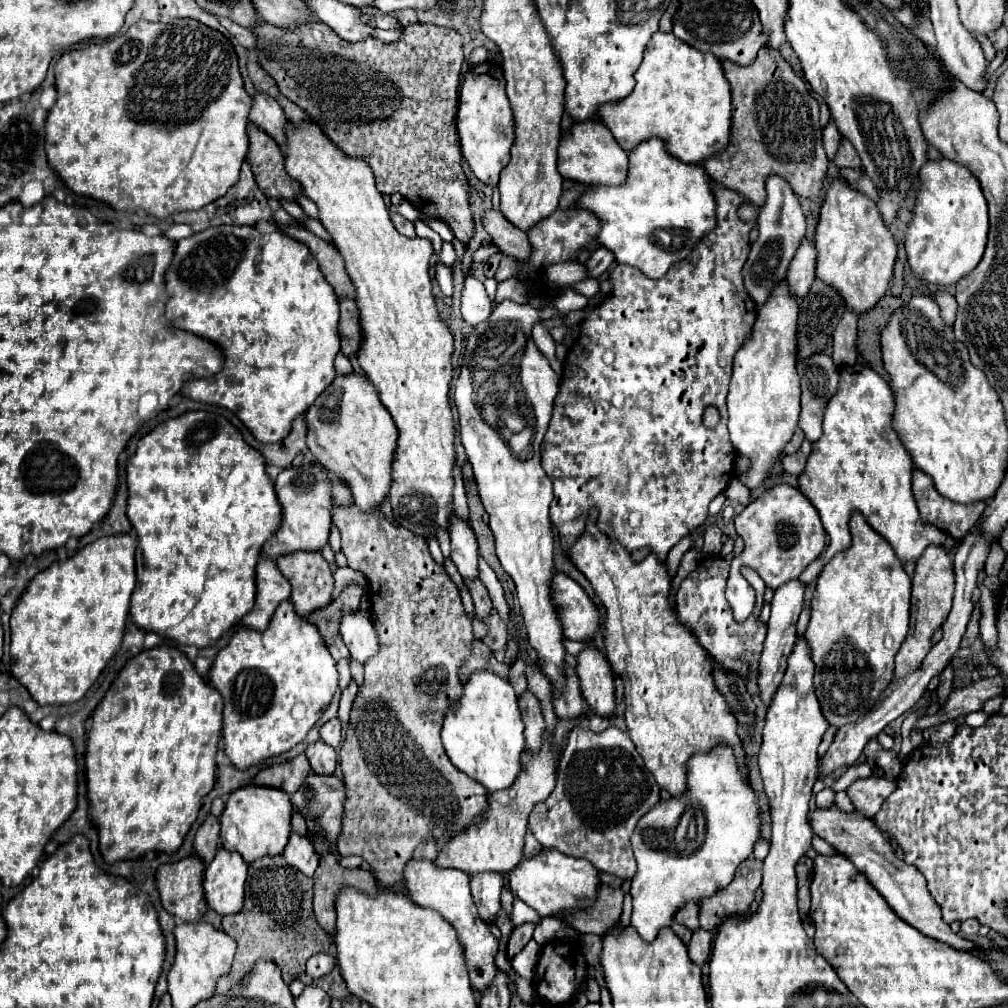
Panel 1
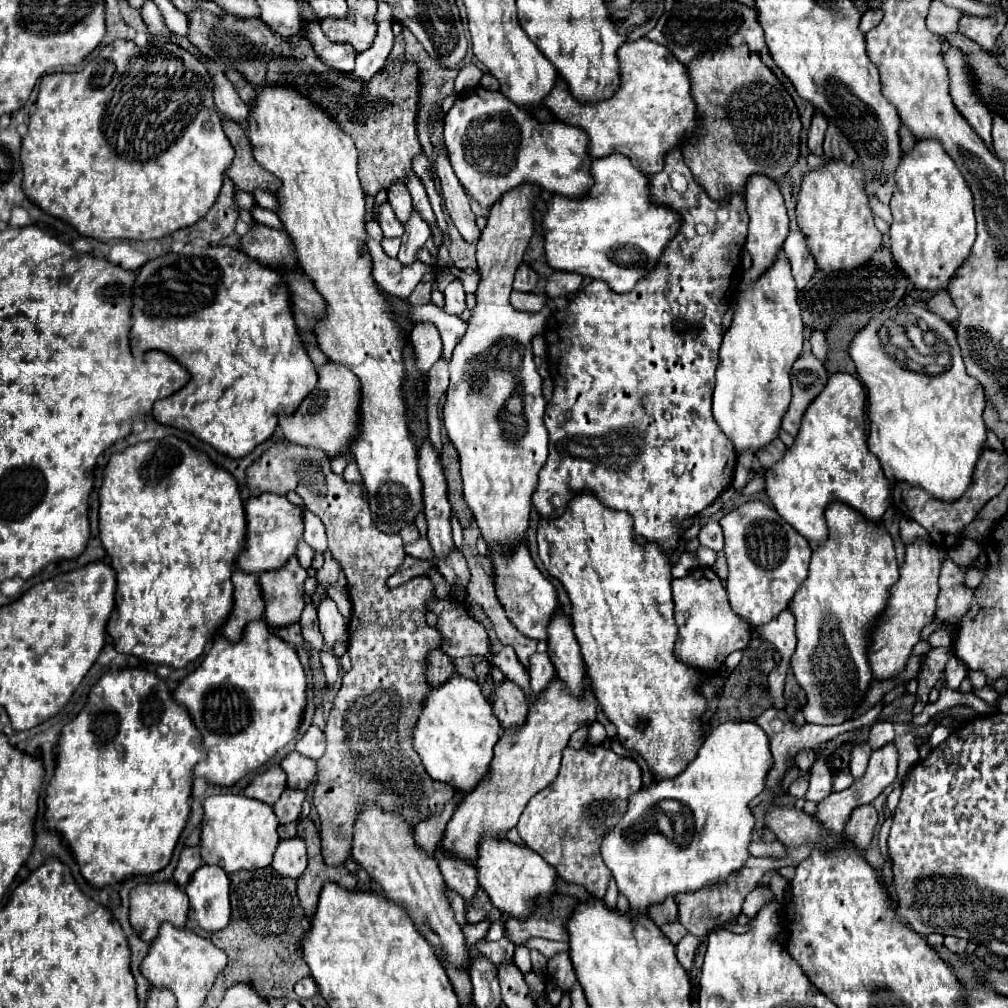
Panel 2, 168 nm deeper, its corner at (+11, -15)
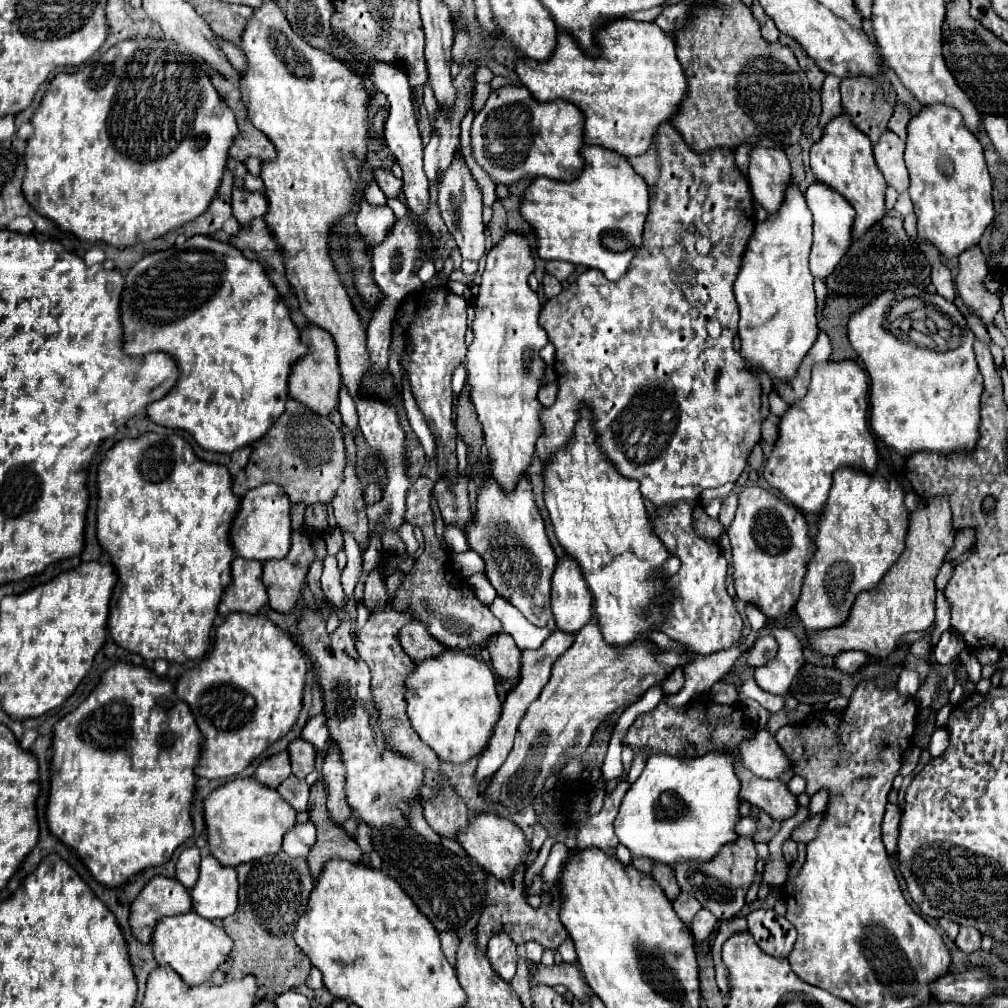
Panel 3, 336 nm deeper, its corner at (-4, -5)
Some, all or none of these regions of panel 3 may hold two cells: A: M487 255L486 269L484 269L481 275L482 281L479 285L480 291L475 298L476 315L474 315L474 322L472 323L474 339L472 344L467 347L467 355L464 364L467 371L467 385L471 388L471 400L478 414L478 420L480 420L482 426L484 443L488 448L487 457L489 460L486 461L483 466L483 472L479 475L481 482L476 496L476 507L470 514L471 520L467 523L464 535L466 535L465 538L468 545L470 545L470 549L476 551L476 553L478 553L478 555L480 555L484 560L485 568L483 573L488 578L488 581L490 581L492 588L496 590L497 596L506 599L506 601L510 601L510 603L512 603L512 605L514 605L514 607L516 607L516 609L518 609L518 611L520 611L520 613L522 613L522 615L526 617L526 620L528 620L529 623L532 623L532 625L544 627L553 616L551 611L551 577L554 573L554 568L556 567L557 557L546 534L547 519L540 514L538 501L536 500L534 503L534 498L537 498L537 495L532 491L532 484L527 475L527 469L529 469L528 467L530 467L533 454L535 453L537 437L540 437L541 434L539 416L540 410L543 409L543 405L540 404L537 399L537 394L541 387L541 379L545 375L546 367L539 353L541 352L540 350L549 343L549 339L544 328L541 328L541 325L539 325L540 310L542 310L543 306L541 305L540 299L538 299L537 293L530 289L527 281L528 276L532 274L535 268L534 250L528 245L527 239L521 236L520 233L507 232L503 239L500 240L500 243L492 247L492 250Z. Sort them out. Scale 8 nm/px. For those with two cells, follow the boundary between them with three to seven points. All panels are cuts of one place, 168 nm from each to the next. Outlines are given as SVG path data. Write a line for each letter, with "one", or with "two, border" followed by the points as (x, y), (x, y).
A: two, border (489, 460), (488, 466), (491, 474), (506, 491), (510, 490), (523, 475), (527, 475)

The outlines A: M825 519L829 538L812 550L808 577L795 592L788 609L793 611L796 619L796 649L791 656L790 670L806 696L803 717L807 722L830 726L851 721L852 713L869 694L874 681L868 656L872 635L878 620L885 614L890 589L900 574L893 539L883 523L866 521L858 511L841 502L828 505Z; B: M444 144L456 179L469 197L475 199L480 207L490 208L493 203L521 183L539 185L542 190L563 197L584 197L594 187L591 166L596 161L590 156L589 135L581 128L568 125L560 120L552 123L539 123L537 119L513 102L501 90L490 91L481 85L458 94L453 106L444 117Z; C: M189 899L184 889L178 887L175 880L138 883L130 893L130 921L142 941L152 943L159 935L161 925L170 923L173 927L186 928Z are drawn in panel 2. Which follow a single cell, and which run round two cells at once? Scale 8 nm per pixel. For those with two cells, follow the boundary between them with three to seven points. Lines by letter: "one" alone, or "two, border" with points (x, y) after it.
A: one
B: one
C: one

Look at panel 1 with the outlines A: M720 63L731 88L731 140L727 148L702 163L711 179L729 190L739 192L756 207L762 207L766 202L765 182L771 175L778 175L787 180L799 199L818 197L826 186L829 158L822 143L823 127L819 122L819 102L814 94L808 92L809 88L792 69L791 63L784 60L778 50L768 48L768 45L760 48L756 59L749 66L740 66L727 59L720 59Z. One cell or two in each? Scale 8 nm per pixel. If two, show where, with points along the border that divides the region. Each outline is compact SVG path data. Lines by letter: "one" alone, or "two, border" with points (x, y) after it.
A: one

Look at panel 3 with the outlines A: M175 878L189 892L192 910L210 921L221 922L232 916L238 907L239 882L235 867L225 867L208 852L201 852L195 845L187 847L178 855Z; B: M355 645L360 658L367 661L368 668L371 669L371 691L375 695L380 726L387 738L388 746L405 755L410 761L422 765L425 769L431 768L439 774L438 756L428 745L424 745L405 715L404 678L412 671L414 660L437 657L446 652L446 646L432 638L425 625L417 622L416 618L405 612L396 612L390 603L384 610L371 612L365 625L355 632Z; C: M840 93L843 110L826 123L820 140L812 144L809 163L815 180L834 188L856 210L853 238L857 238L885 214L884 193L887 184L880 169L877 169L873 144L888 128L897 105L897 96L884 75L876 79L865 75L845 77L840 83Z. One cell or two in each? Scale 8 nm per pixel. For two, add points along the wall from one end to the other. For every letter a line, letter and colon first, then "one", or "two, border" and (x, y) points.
A: two, border (202, 854), (195, 883), (189, 892)
B: two, border (416, 622), (407, 622), (396, 633), (399, 645), (413, 660)
C: two, border (842, 111), (865, 134), (872, 144)

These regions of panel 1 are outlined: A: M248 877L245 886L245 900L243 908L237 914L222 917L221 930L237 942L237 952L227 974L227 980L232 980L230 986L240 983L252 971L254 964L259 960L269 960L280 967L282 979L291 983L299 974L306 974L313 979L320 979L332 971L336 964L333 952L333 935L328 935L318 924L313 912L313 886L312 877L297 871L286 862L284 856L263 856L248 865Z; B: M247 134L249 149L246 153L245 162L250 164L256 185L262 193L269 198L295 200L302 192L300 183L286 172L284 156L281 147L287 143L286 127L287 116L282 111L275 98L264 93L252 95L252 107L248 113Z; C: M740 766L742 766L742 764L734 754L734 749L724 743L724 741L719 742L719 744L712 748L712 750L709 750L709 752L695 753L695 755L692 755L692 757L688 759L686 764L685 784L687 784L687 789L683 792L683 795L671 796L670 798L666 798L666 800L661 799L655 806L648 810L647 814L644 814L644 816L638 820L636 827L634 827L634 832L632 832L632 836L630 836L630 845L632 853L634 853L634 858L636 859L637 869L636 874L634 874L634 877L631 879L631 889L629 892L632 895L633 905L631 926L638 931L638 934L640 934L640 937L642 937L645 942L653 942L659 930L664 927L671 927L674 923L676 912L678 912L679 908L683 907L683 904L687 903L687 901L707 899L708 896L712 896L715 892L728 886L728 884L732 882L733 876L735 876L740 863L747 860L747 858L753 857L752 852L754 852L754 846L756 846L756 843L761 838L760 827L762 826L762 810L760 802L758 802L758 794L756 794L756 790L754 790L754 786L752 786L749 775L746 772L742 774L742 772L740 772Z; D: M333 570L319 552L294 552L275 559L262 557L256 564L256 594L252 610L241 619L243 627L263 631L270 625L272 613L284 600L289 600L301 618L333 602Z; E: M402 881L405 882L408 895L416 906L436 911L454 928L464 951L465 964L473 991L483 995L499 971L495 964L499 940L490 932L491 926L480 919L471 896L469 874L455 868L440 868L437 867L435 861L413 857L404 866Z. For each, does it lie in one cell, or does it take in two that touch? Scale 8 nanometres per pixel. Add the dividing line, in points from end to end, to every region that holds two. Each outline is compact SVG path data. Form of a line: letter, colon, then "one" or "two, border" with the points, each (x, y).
A: two, border (331, 953), (320, 952), (314, 954), (306, 962), (305, 971)
B: two, border (249, 123), (254, 123), (281, 146)
C: one
D: two, border (275, 559), (276, 567), (289, 584), (289, 599)
E: one

